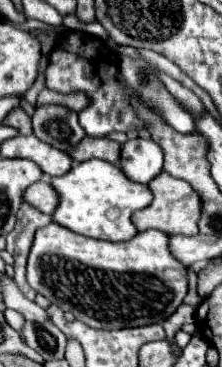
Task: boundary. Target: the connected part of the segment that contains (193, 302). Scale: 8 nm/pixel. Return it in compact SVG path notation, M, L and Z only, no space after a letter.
M188 269L188 281L189 281L189 290L184 298L184 303L192 306L193 308L197 308L200 303L203 301L203 298L198 294L197 288L197 275L194 275L190 269Z

